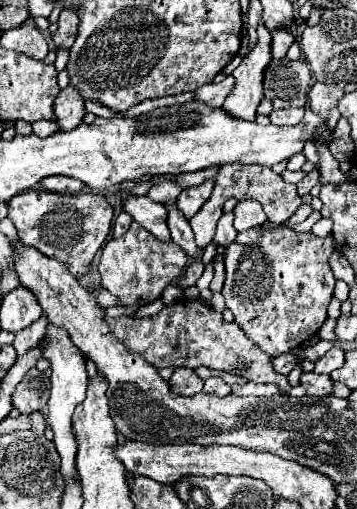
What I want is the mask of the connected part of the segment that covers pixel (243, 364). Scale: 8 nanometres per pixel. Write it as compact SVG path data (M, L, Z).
M177 300L171 306L165 306L159 314L153 316L119 316L119 318L107 318L111 332L125 344L129 352L141 354L147 362L151 362L157 368L199 368L207 366L211 370L219 372L233 372L239 374L251 382L259 384L277 384L281 392L291 390L287 376L277 374L271 366L271 360L267 354L261 354L249 338L245 338L245 332L237 324L227 324L221 318L221 312L213 310L203 300Z

